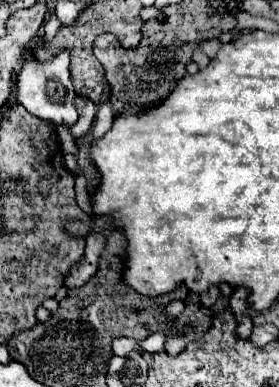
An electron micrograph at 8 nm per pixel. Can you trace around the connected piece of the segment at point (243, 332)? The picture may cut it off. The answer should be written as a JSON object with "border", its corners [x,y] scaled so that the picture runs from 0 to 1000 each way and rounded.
{"border":[[[842,744],[835,749],[835,765],[821,775],[821,791],[849,822],[849,868],[857,873],[892,873],[900,863],[900,848],[907,848],[907,832],[900,832],[900,817],[892,817],[892,786],[885,786],[885,770],[892,770],[892,749],[885,744]]]}

